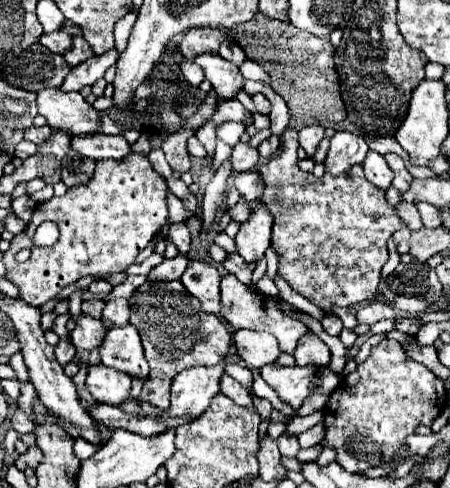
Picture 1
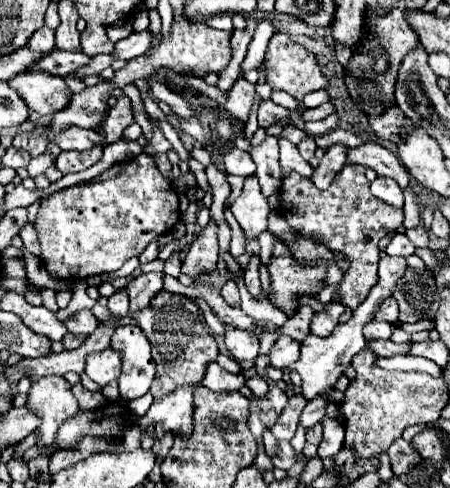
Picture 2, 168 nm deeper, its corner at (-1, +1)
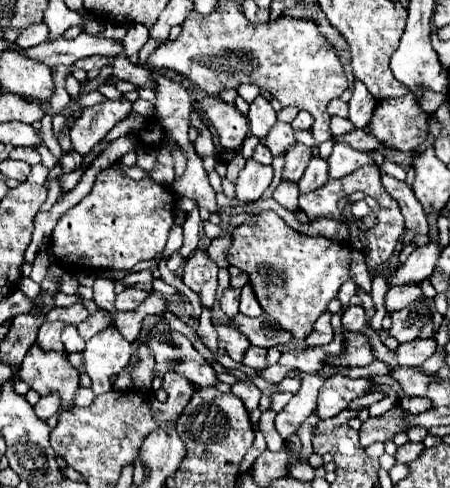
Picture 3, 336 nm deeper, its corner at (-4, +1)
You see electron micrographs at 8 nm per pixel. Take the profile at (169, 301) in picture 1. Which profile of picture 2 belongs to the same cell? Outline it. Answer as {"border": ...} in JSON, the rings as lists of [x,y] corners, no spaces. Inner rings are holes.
{"border":[[[161,291],[151,299],[145,309],[135,313],[133,319],[137,321],[137,325],[147,335],[153,347],[153,359],[157,363],[157,375],[151,385],[153,397],[171,395],[171,391],[179,387],[201,383],[207,363],[215,361],[219,349],[215,337],[211,337],[207,327],[201,323],[199,307],[191,299]]]}

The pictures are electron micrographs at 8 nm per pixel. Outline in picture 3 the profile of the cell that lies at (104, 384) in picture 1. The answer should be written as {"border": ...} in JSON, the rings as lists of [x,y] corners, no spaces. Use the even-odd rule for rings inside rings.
{"border":[[[110,325],[106,331],[100,331],[86,343],[84,367],[92,379],[92,391],[96,395],[112,391],[112,379],[130,363],[130,343],[122,333]]]}

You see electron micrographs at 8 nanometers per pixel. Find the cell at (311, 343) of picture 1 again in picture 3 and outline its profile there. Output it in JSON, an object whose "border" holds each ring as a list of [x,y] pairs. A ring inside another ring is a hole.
{"border":[[[250,347],[248,355],[246,355],[246,359],[244,359],[242,363],[244,363],[246,367],[252,367],[252,369],[260,371],[260,369],[264,369],[266,353],[268,353],[268,349],[262,349],[262,347]]]}

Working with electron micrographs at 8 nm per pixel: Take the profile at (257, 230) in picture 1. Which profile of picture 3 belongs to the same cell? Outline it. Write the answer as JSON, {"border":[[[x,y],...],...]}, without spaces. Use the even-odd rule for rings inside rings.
{"border":[[[248,159],[236,181],[236,197],[246,203],[260,199],[272,181],[272,167],[266,167],[254,159]]]}

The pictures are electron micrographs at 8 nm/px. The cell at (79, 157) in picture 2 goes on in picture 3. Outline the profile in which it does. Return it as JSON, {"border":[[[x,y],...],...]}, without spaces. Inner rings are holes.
{"border":[[[128,99],[106,101],[94,107],[86,107],[70,131],[74,151],[80,155],[90,153],[106,137],[106,133],[130,111],[132,103]]]}

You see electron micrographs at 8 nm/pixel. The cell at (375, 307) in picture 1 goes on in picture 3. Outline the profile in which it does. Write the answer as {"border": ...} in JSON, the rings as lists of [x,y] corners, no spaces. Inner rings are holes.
{"border":[[[414,285],[414,287],[392,287],[392,289],[388,289],[386,299],[384,299],[386,315],[392,315],[394,311],[404,309],[408,303],[412,303],[414,299],[418,299],[420,295],[422,295],[422,291],[420,291],[418,285]]]}

